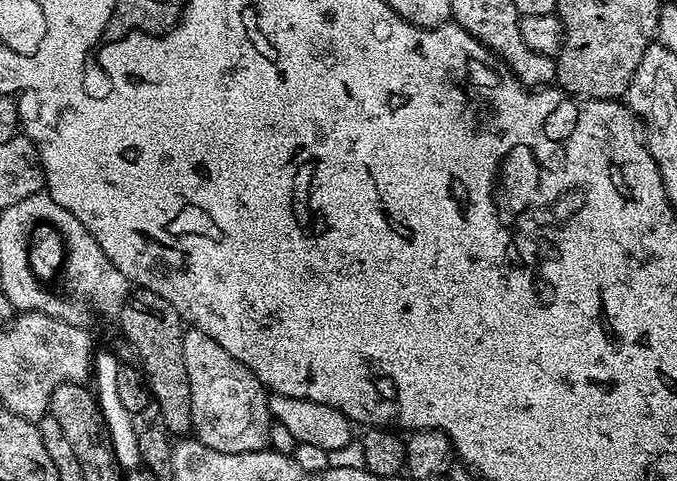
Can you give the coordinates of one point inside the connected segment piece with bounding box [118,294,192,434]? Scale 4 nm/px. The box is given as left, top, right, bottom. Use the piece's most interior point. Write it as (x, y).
(154, 330)

